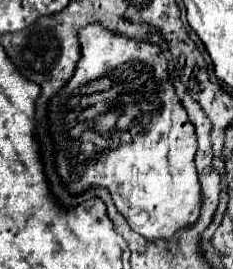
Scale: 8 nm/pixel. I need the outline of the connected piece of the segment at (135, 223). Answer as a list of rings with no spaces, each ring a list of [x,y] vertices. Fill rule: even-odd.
[[[90,24],[88,28],[84,28],[84,32],[80,32],[80,44],[84,48],[84,56],[80,58],[80,64],[78,64],[78,68],[76,68],[76,72],[72,76],[72,82],[68,82],[68,86],[64,88],[64,92],[60,96],[56,96],[56,100],[50,104],[50,112],[48,112],[50,130],[56,136],[56,152],[58,152],[56,166],[58,166],[58,172],[62,176],[62,180],[68,184],[68,190],[72,194],[78,194],[78,192],[86,190],[88,186],[106,186],[112,192],[116,208],[124,214],[124,218],[128,218],[130,228],[134,232],[142,234],[144,238],[148,238],[148,240],[172,238],[172,234],[178,228],[196,222],[196,218],[200,214],[200,182],[198,182],[198,174],[196,174],[196,166],[194,166],[194,152],[196,152],[194,126],[190,124],[190,120],[186,116],[186,110],[182,108],[182,104],[180,104],[180,100],[178,100],[178,96],[174,92],[174,86],[168,80],[166,58],[160,54],[158,46],[152,46],[148,42],[138,42],[138,40],[122,38],[118,34],[102,30],[98,24]],[[144,126],[148,126],[148,128],[144,128]],[[128,128],[134,128],[134,130],[142,130],[144,128],[144,130],[142,132],[122,132],[122,130],[128,130]]]

